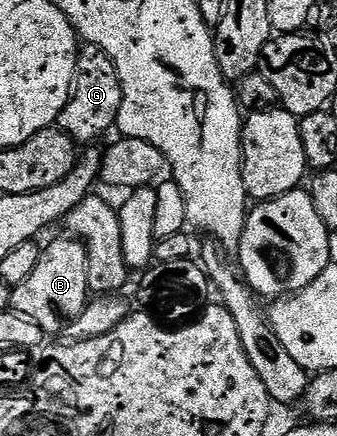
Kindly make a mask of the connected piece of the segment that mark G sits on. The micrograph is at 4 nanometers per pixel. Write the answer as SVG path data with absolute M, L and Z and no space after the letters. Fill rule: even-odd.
M85 43L76 59L72 97L66 102L58 121L60 131L81 145L91 145L99 136L106 135L115 126L116 119L119 116L121 119L125 108L124 84L118 78L114 62L100 49L100 45Z

